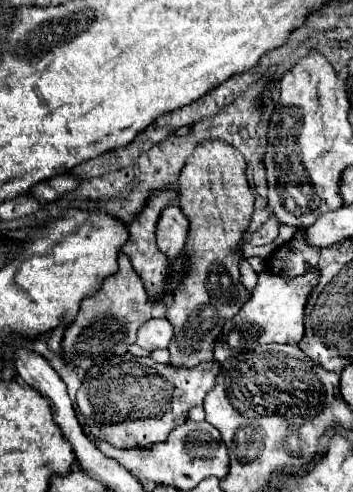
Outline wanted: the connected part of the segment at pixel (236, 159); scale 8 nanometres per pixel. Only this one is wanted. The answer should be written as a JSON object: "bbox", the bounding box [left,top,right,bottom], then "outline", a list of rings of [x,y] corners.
{"bbox":[167,141,253,367],"outline":[[[203,141],[187,159],[179,173],[179,199],[189,219],[185,253],[189,257],[187,273],[167,309],[175,335],[169,343],[171,365],[195,367],[213,359],[213,341],[225,319],[233,317],[249,293],[239,283],[239,245],[253,213],[253,193],[245,177],[243,155],[225,141]]]}

